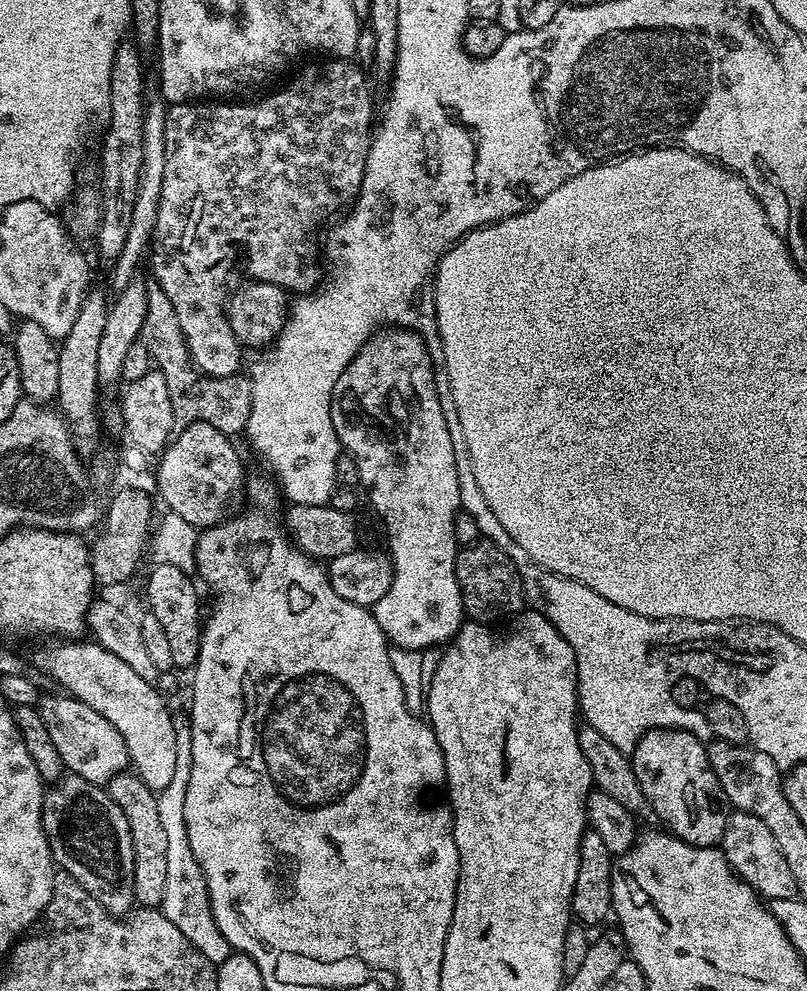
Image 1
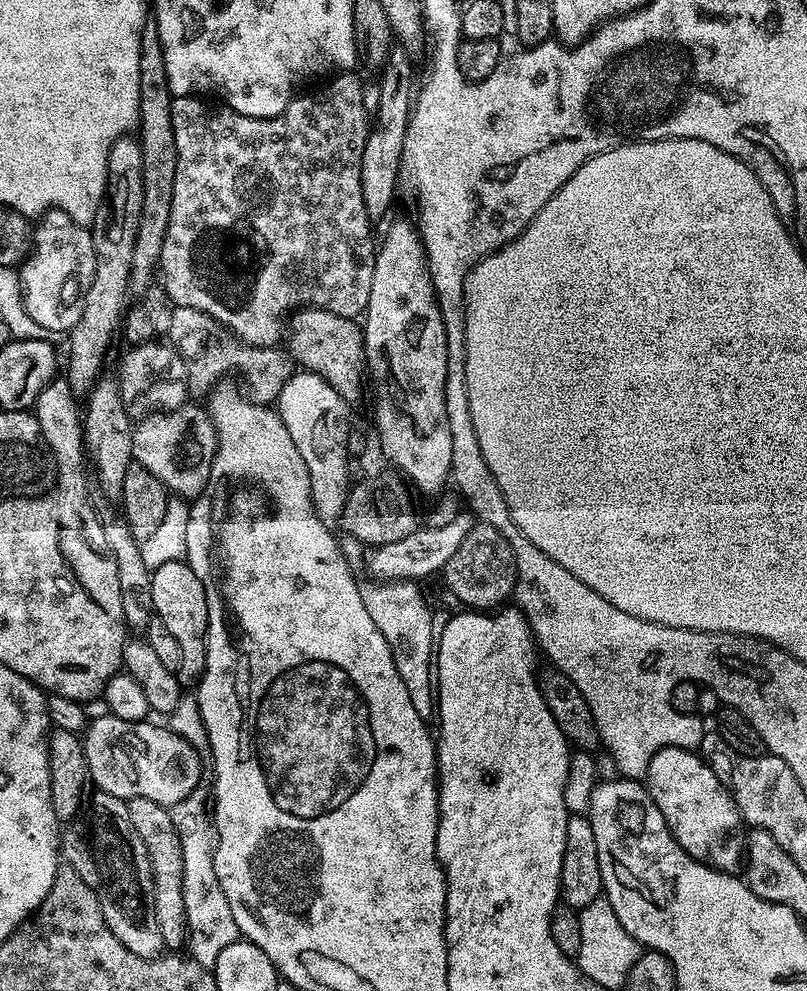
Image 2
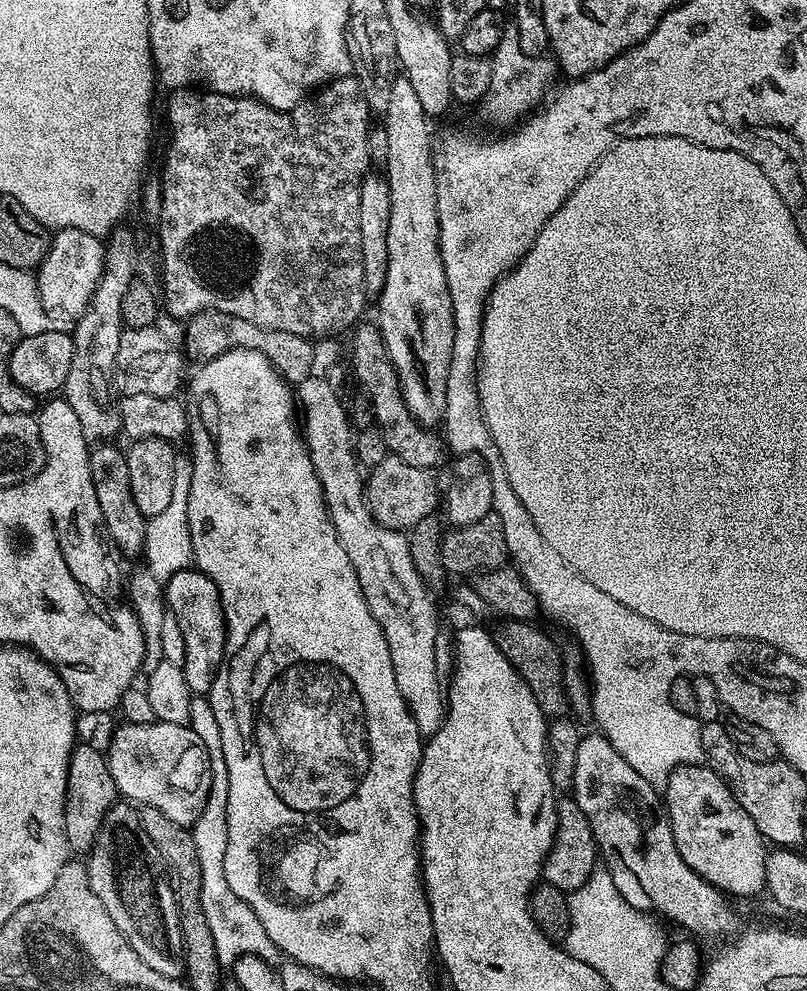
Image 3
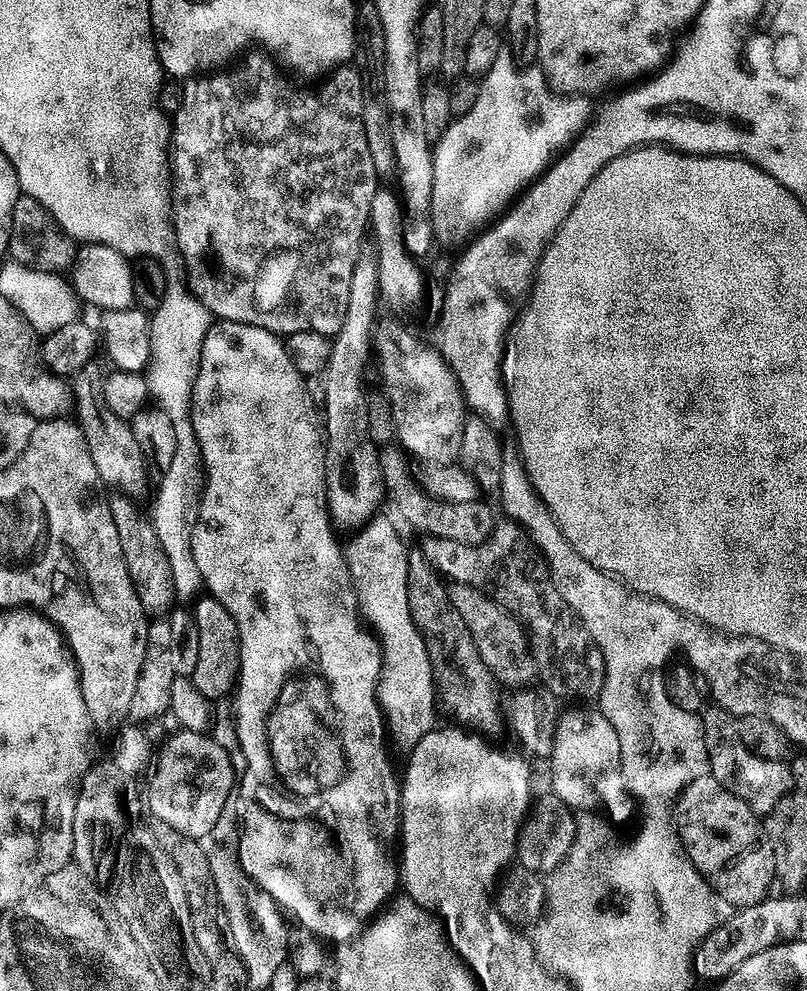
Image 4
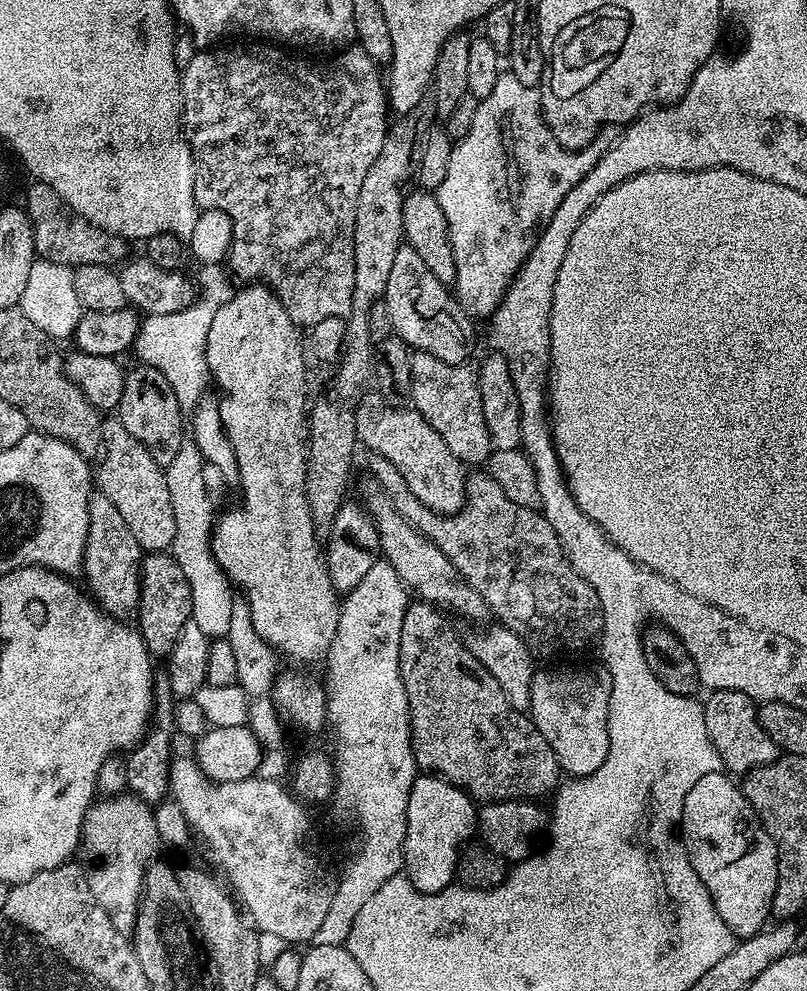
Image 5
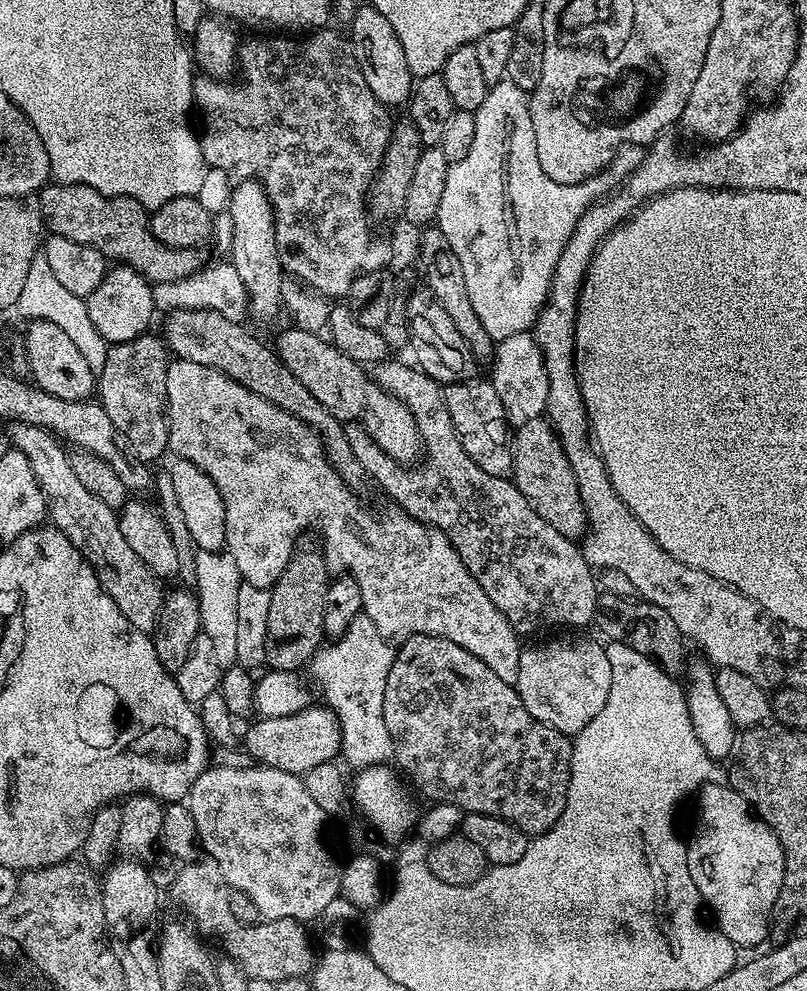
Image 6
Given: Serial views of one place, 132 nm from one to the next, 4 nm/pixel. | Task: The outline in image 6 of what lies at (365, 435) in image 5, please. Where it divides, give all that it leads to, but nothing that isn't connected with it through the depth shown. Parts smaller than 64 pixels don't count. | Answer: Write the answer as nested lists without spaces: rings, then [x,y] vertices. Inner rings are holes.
[[[288,326],[274,343],[274,351],[286,370],[290,370],[290,374],[294,374],[294,378],[298,378],[298,382],[302,382],[302,386],[326,406],[334,419],[361,424],[366,434],[370,434],[370,438],[374,438],[374,442],[378,442],[378,446],[395,460],[412,462],[408,460],[421,455],[422,441],[414,414],[401,400],[382,390],[371,375],[363,372],[365,369],[361,365],[335,348],[331,339],[319,332]]]

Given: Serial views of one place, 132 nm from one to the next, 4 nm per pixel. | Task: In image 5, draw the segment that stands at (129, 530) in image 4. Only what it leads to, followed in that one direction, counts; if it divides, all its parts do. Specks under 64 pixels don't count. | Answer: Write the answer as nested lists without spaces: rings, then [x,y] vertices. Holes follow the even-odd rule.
[[[149,552],[140,561],[140,610],[138,631],[153,657],[164,658],[174,650],[182,628],[192,619],[191,590],[182,567],[168,552]]]

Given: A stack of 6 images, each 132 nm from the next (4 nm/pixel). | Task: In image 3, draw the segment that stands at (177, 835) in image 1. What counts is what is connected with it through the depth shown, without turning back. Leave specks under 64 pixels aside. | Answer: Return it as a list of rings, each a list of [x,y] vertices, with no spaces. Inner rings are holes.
[[[219,736],[207,737],[208,757],[210,758],[210,794],[206,798],[206,806],[202,806],[202,814],[190,826],[194,846],[198,850],[198,866],[202,870],[202,914],[206,914],[206,922],[213,935],[215,950],[221,965],[228,966],[232,954],[241,944],[260,944],[260,927],[258,920],[248,916],[251,907],[234,890],[230,890],[230,882],[226,882],[226,846],[228,845],[228,827],[226,826],[226,802],[228,801],[228,771],[222,754]]]

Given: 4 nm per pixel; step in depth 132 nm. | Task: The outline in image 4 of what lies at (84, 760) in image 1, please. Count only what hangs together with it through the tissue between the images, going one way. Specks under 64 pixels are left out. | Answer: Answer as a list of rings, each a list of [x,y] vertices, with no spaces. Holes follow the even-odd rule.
[[[183,730],[177,733],[164,749],[159,749],[156,773],[148,784],[148,808],[155,819],[174,826],[178,834],[207,838],[223,814],[228,796],[233,795],[238,772],[232,769],[227,750],[211,740],[211,735]]]

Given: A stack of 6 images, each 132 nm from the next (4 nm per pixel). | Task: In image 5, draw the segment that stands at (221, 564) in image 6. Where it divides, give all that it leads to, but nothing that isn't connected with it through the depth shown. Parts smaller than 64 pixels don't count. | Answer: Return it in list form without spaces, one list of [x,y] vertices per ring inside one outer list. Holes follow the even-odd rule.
[[[214,506],[208,510],[208,516],[180,516],[180,520],[174,520],[174,542],[170,549],[170,554],[182,567],[182,574],[186,575],[186,582],[190,585],[191,621],[195,622],[210,640],[227,637],[232,628],[236,605],[236,598],[232,594],[233,585],[213,558],[211,540],[215,520]]]

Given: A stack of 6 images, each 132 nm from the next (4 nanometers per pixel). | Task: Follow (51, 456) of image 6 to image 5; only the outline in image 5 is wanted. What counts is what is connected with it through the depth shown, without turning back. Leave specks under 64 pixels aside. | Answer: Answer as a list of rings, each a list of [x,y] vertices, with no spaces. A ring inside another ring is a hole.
[[[103,494],[91,501],[88,514],[88,533],[84,547],[84,566],[82,576],[88,579],[92,590],[90,596],[101,612],[114,620],[128,622],[140,610],[140,561],[142,550],[130,534],[130,526],[122,519],[122,514],[114,510],[114,506]]]

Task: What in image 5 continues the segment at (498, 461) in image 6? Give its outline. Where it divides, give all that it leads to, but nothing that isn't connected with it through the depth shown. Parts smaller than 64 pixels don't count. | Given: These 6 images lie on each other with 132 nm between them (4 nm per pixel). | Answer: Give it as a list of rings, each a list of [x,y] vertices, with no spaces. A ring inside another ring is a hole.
[[[413,351],[412,361],[412,393],[410,404],[416,409],[438,434],[442,434],[442,442],[450,446],[450,450],[466,466],[480,466],[492,455],[494,449],[490,430],[486,426],[486,418],[482,414],[482,394],[480,393],[480,374],[471,363],[451,364],[442,362],[442,358],[434,358],[434,354]]]

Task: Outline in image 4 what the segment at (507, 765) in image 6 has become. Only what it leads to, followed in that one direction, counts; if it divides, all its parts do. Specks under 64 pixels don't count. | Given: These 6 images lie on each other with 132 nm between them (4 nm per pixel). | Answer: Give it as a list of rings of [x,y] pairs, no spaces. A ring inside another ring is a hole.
[[[418,550],[408,554],[408,601],[414,626],[422,634],[422,642],[426,642],[439,707],[443,711],[445,708],[457,725],[473,733],[494,731],[502,724],[501,689],[486,662],[482,662],[478,646],[474,646],[474,638],[470,638],[470,630],[466,630],[466,622],[462,622],[458,610],[454,610],[440,574]]]

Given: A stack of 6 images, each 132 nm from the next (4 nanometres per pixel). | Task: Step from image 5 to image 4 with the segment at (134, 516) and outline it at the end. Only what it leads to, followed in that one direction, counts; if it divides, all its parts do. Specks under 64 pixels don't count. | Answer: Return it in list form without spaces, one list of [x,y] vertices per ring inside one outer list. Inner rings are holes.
[[[88,364],[71,377],[74,416],[86,438],[86,446],[90,446],[90,458],[94,458],[94,466],[102,482],[111,487],[113,484],[117,493],[128,498],[137,498],[148,488],[150,468],[134,438],[131,423],[110,410],[104,393],[106,376],[103,371],[100,373],[98,364]]]

